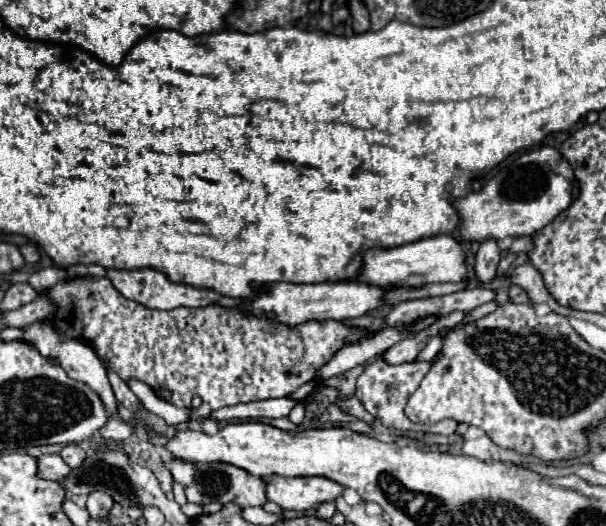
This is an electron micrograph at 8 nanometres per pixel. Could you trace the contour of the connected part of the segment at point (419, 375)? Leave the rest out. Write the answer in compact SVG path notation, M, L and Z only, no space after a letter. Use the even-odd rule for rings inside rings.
M376 358L372 364L368 364L362 372L362 376L358 378L356 384L356 398L364 404L364 408L378 420L382 420L384 426L396 428L396 430L406 430L406 432L432 432L432 434L446 434L452 436L456 432L458 422L452 418L440 420L436 424L414 424L404 416L404 406L408 402L408 398L416 392L416 388L420 386L422 378L428 374L428 370L432 368L432 362L422 362L422 360L414 360L414 362L406 362L406 364L398 364L392 366L388 364L384 358Z

